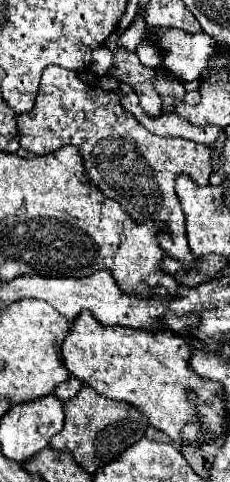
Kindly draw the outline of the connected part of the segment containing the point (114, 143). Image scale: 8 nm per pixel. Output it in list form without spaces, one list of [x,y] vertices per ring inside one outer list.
[[[50,65],[42,73],[38,99],[32,111],[18,115],[20,145],[36,155],[48,155],[62,145],[76,145],[84,157],[84,167],[92,183],[106,195],[116,199],[130,217],[142,221],[164,221],[160,247],[180,259],[186,267],[196,259],[186,241],[184,213],[174,191],[174,179],[180,173],[190,175],[196,183],[208,185],[212,173],[210,149],[190,139],[156,137],[142,127],[136,117],[126,111],[120,97],[132,93],[128,83],[120,83],[116,91],[104,91],[98,85],[84,83],[76,71]]]

